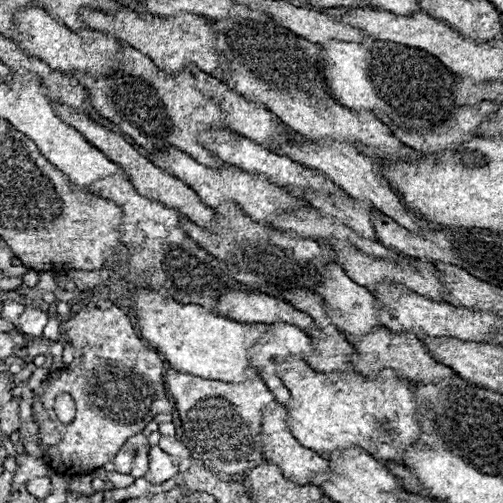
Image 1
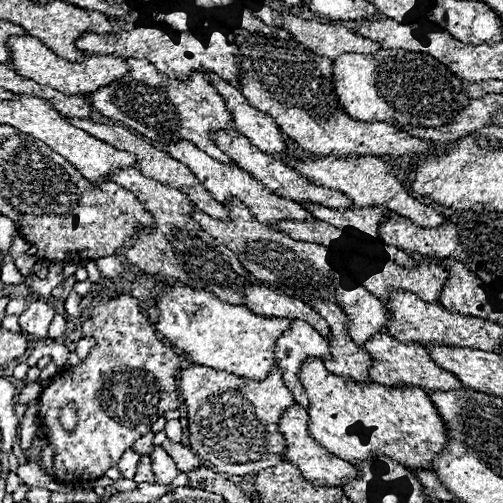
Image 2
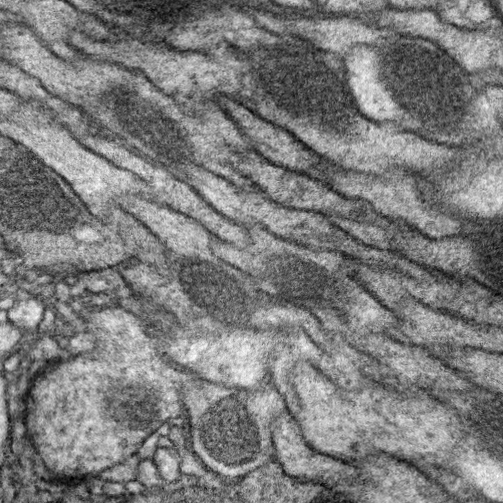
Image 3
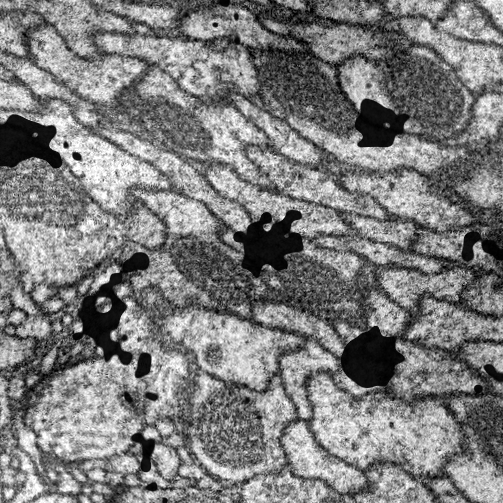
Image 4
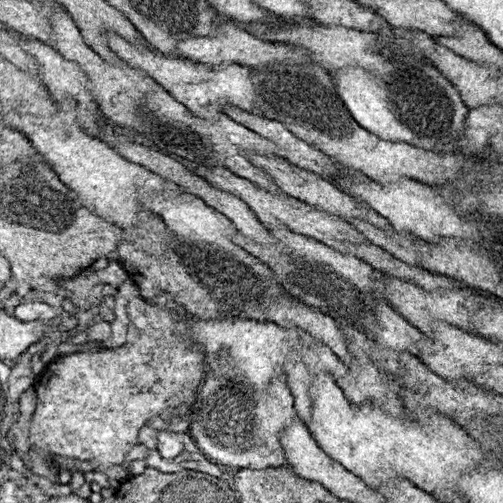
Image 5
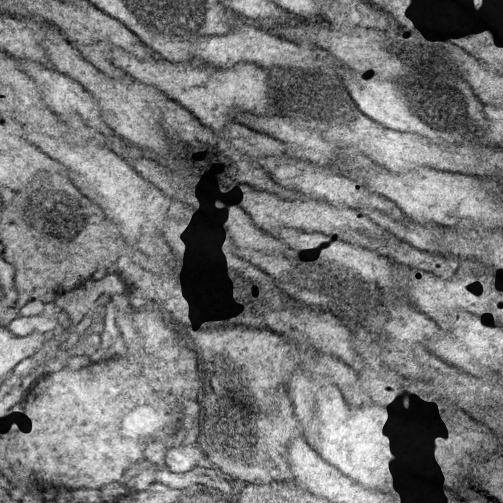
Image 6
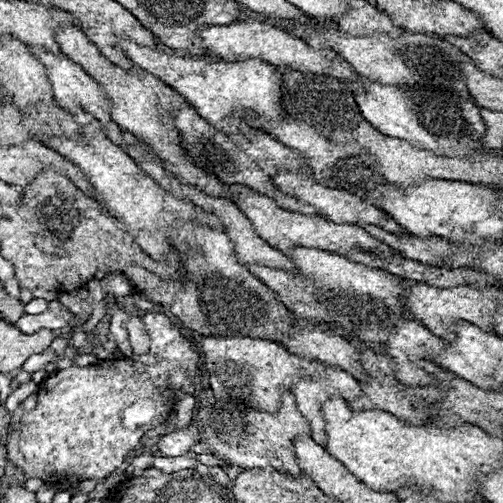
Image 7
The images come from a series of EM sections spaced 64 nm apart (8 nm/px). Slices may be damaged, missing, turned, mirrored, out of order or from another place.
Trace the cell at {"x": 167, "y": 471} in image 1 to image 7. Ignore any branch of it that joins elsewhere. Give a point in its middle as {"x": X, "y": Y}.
{"x": 177, "y": 444}

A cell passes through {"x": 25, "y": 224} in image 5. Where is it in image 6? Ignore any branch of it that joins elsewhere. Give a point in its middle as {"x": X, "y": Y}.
{"x": 60, "y": 240}

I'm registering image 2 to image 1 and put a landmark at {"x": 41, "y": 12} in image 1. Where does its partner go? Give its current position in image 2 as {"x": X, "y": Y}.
{"x": 23, "y": 38}

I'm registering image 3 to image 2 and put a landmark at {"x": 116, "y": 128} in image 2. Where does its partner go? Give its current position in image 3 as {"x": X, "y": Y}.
{"x": 110, "y": 141}

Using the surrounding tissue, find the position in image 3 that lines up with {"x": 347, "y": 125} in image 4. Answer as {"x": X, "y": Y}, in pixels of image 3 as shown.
{"x": 354, "y": 129}

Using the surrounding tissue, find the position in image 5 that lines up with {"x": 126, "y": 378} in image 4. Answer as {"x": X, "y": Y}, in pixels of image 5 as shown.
{"x": 135, "y": 371}

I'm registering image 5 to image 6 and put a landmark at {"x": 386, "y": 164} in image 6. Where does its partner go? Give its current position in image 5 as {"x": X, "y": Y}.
{"x": 379, "y": 179}

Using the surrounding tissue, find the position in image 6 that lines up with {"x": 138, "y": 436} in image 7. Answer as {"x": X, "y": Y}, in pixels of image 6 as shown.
{"x": 142, "y": 448}

